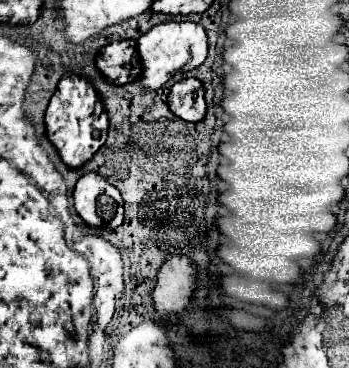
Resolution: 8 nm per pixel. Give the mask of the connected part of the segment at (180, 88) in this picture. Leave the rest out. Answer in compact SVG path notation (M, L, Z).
M194 77L176 81L168 93L168 107L176 117L184 121L190 121L190 123L202 121L206 115L202 83Z

